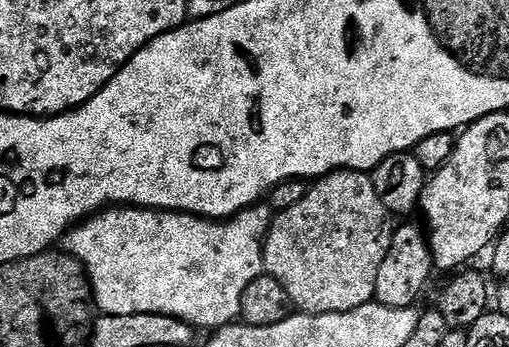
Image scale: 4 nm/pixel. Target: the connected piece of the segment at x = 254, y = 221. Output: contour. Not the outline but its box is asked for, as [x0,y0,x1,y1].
[64,202,272,330]

